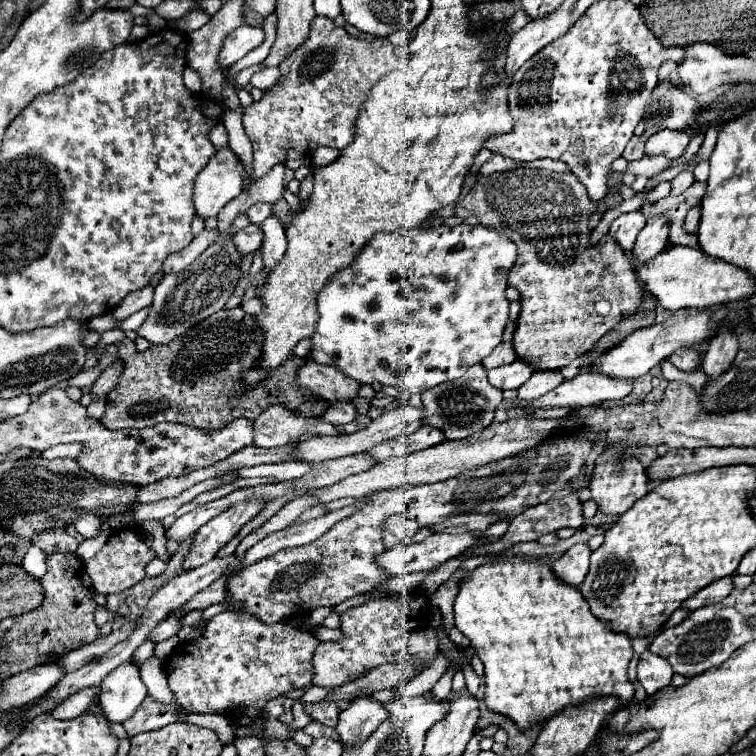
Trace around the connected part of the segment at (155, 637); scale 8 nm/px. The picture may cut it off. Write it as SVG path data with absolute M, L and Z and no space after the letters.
M166 619L166 621L158 623L158 625L148 633L146 639L158 643L158 641L164 641L164 639L168 639L170 635L178 633L178 629L180 629L180 619Z

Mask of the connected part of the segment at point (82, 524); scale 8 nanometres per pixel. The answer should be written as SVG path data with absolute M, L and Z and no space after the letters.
M84 515L84 519L78 519L76 525L74 525L74 529L76 529L84 539L92 539L92 537L96 537L96 535L102 531L100 521L98 521L94 515Z

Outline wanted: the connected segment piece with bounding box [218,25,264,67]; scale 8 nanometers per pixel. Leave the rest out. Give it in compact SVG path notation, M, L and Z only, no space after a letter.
M248 25L236 27L236 31L226 35L224 45L220 49L220 55L218 55L218 63L222 67L230 67L238 59L242 59L246 53L256 49L262 41L264 41L262 29L254 29L254 27L248 27Z

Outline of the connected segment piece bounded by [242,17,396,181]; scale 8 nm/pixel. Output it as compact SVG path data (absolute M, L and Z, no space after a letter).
M314 17L310 25L310 37L280 65L280 79L274 87L266 89L264 99L246 107L242 125L254 149L252 161L252 179L258 181L264 177L274 165L284 163L286 153L290 149L300 151L304 155L312 155L318 147L336 147L344 149L354 139L356 119L360 105L368 97L370 89L378 83L378 79L390 73L396 65L396 47L388 37L376 37L374 41L354 39L342 27L336 27L328 17Z

